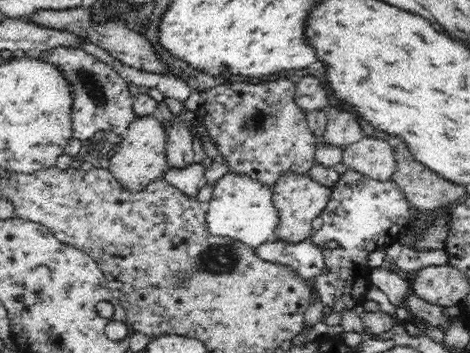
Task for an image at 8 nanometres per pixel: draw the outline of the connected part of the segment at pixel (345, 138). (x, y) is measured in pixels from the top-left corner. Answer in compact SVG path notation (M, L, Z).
M329 106L327 109L327 125L322 138L317 138L322 144L338 145L345 147L360 141L365 133L354 112Z

